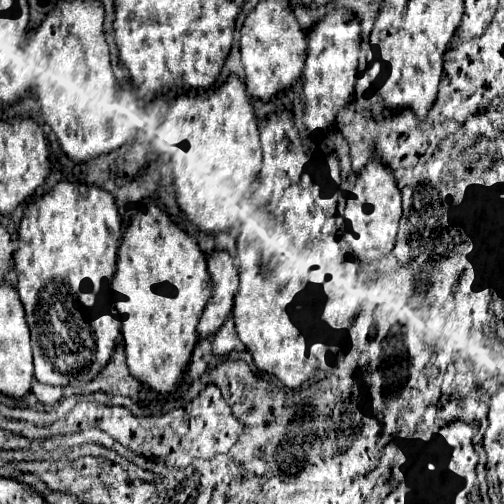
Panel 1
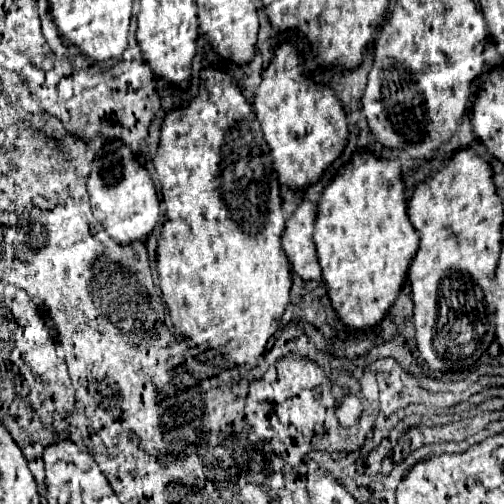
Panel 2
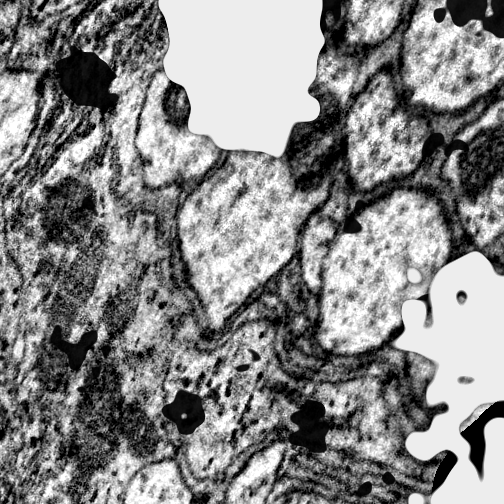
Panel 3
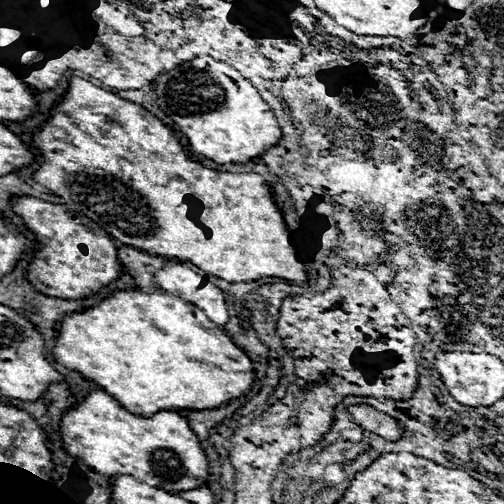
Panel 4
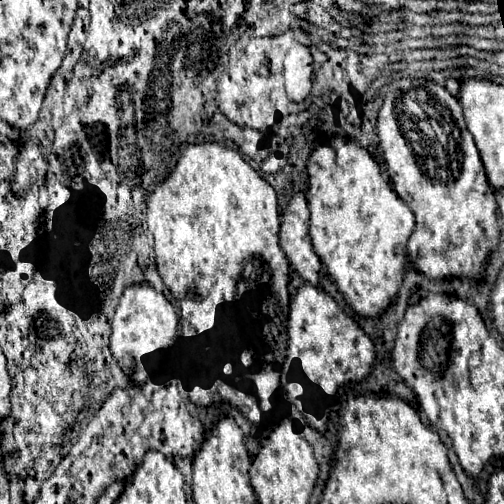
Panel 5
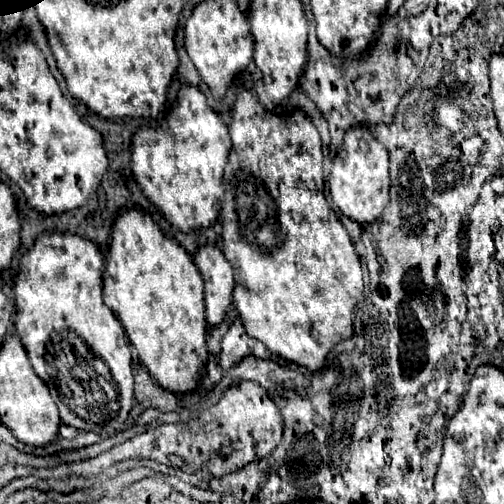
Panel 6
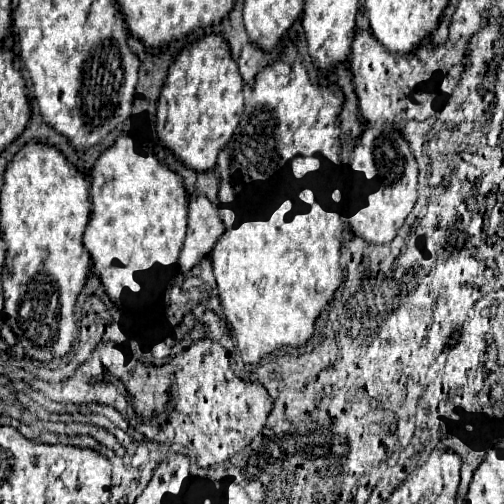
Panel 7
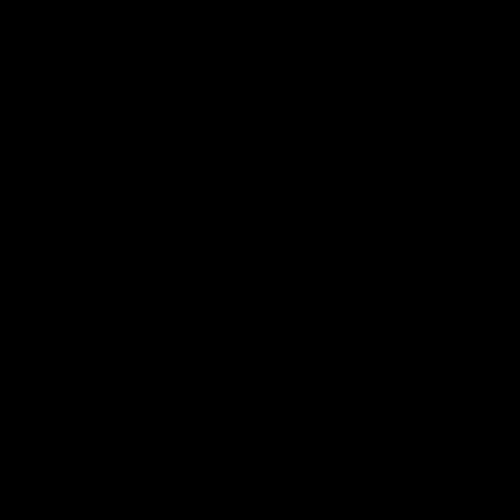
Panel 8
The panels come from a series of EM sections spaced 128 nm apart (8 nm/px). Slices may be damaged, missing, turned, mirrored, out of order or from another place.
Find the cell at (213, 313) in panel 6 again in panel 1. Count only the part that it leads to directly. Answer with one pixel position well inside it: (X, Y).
(225, 277)

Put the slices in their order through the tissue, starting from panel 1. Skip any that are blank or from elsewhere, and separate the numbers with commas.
1, 6, 5, 2, 7, 3, 4

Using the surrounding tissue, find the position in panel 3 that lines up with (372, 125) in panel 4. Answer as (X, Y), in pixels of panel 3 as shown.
(77, 236)

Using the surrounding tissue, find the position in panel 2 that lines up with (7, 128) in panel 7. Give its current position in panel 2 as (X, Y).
(496, 128)

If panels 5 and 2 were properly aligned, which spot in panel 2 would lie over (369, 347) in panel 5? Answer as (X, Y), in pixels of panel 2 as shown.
(340, 130)

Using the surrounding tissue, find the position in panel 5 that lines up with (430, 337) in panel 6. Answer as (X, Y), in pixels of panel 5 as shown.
(76, 163)

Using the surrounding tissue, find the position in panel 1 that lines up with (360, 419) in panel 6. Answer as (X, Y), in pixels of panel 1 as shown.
(316, 447)

